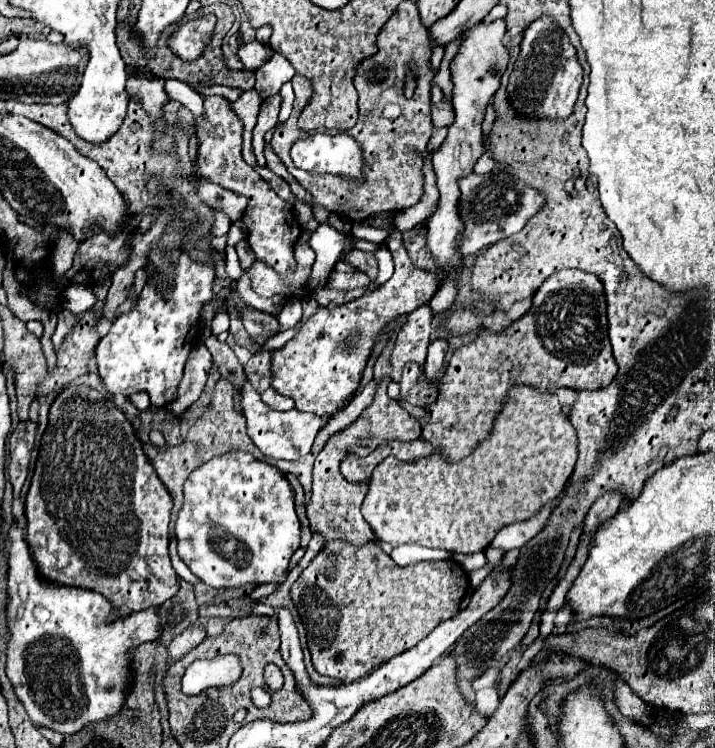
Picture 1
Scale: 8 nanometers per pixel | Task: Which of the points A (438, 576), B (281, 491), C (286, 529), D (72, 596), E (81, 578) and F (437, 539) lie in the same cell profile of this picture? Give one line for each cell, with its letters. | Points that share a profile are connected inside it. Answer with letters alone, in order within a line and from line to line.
A
B C
D
E
F

